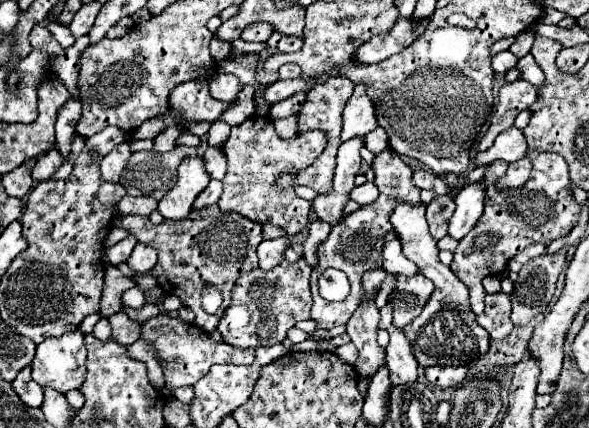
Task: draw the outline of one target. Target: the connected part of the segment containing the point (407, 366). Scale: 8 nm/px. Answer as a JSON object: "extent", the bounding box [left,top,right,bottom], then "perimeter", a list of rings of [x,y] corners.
{"extent":[379,303,419,385],"perimeter":[[[387,303],[381,313],[381,321],[379,321],[379,329],[385,329],[389,335],[391,335],[391,341],[389,341],[385,351],[385,361],[387,367],[389,367],[389,373],[391,373],[391,381],[393,385],[405,385],[405,383],[413,383],[417,381],[417,369],[419,369],[419,363],[417,359],[413,357],[413,349],[407,341],[407,337],[403,335],[401,329],[393,327],[391,325],[391,305]]]}

